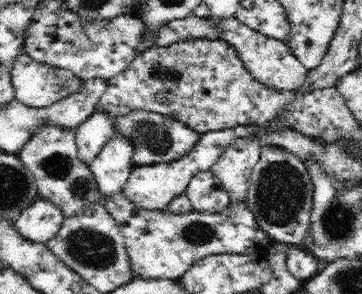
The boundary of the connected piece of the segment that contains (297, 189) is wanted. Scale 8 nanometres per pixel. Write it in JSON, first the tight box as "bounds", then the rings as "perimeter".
{"bounds":[245,146,313,246],"perimeter":[[[261,146],[261,158],[253,169],[245,203],[262,231],[278,242],[299,246],[308,232],[312,196],[313,185],[302,159],[278,146]]]}

